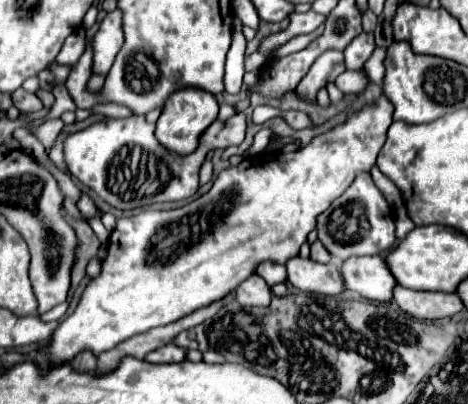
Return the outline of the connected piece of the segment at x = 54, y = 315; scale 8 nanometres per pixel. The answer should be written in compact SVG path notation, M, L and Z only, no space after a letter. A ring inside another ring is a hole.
M62 302L62 304L54 306L52 310L48 310L46 314L42 314L40 318L42 318L44 322L50 322L50 320L62 320L64 314L66 314L66 310L68 310L68 302Z

